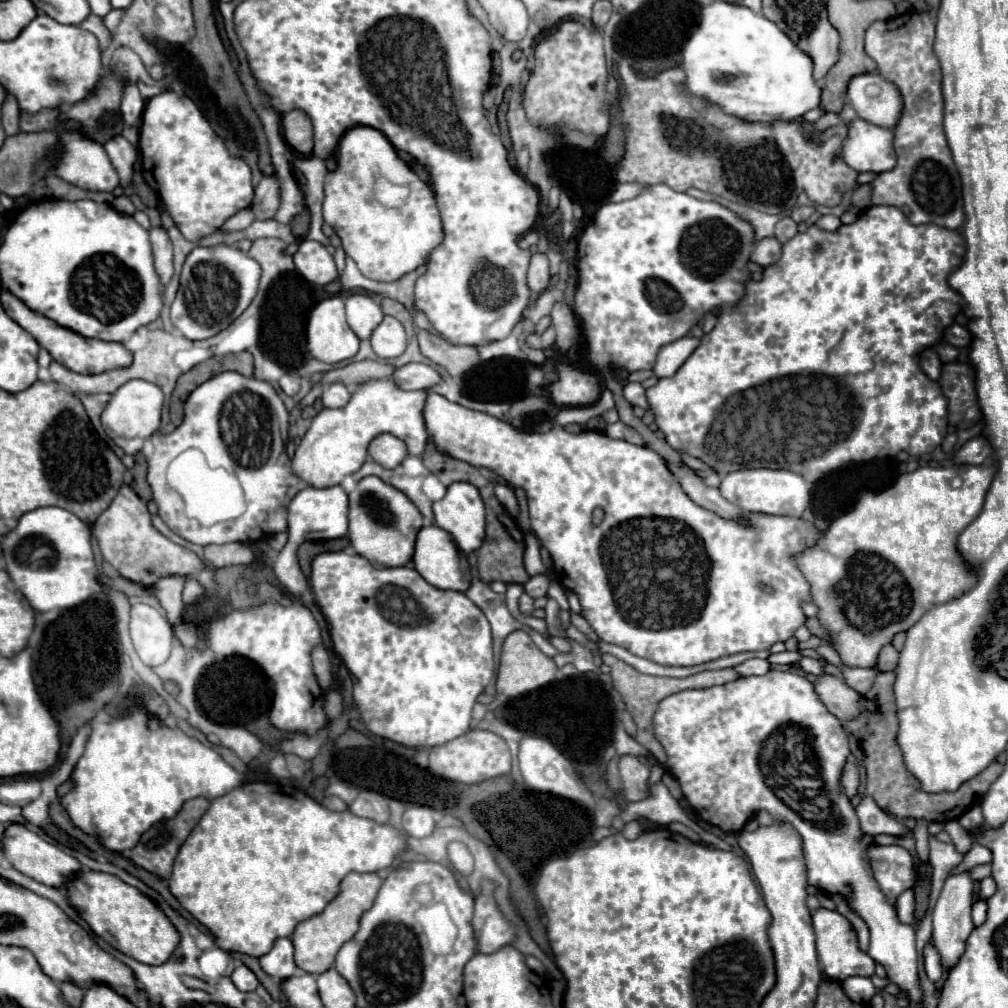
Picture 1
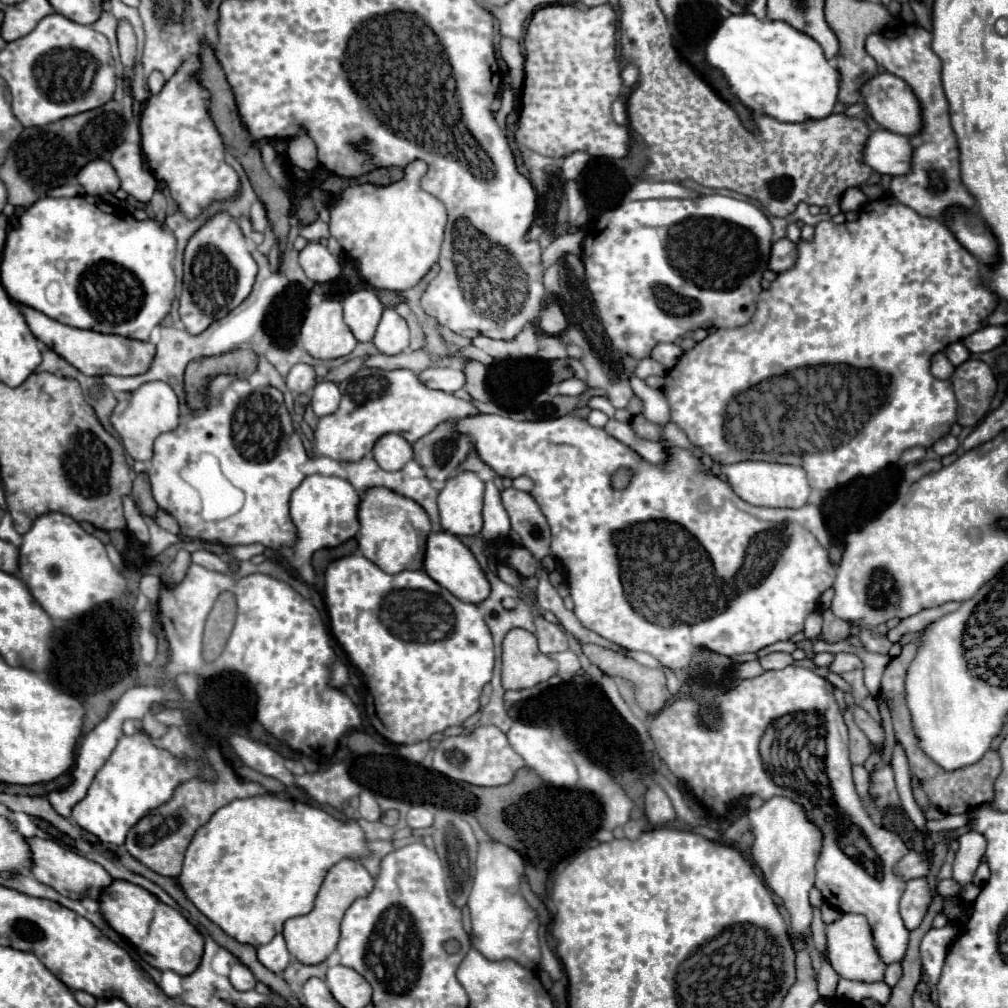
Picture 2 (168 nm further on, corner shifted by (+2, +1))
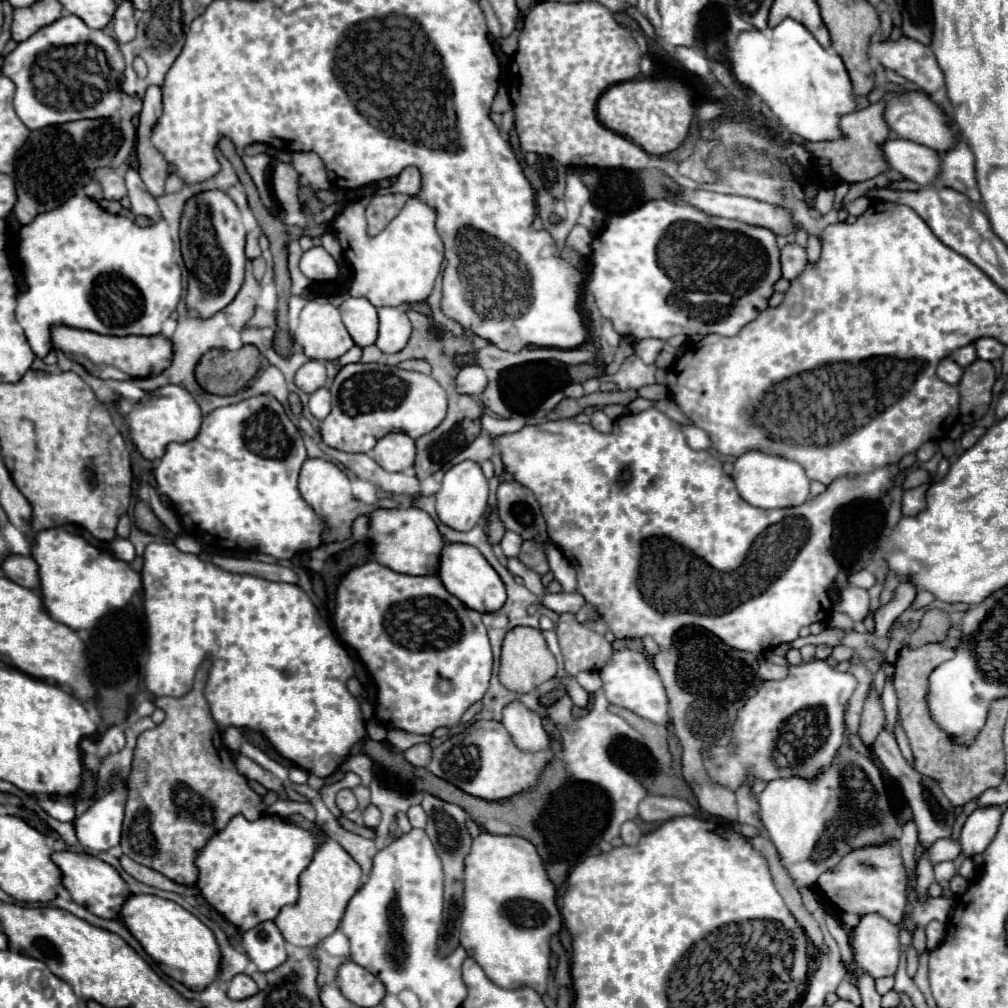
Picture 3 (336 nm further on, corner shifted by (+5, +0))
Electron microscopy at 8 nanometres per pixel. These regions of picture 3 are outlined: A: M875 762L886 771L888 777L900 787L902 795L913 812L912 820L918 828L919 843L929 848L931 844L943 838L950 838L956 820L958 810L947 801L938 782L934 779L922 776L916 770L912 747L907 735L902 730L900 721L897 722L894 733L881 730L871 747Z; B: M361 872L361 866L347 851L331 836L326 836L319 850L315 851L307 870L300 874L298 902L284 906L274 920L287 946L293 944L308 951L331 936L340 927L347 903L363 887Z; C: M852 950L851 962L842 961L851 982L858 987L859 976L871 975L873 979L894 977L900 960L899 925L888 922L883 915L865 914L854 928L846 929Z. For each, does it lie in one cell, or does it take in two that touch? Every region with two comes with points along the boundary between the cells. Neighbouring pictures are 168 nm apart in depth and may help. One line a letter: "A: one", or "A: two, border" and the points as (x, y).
A: two, border (894, 733), (893, 735), (900, 754), (907, 762), (914, 766)
B: one
C: one

